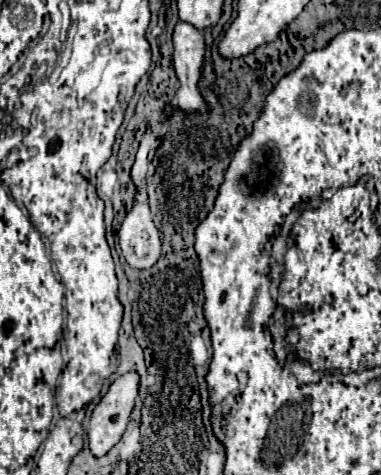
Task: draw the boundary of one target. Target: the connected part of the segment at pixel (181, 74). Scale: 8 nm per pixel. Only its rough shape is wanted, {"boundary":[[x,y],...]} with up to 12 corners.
{"boundary":[[178,20],[172,34],[180,110],[206,112],[198,92],[204,36]]}

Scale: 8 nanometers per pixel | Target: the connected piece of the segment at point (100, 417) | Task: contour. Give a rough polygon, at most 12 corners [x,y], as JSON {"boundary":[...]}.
{"boundary":[[138,374],[110,384],[88,440],[100,458],[122,438],[138,396]]}

